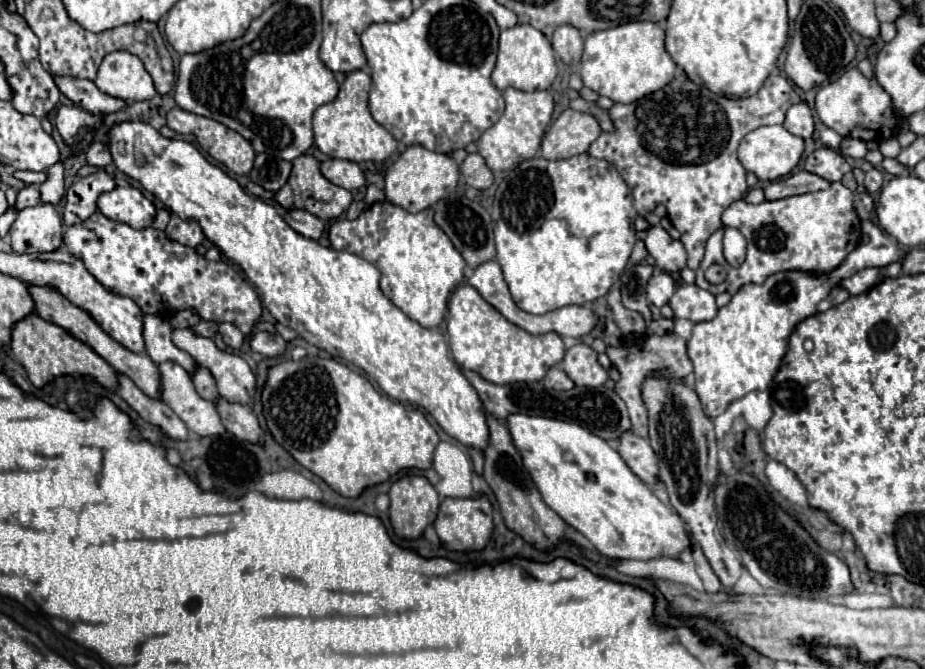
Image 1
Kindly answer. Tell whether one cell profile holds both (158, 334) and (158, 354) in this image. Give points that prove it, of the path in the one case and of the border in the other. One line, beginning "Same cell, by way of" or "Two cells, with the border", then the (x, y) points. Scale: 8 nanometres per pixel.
Same cell, by way of (149, 342)

